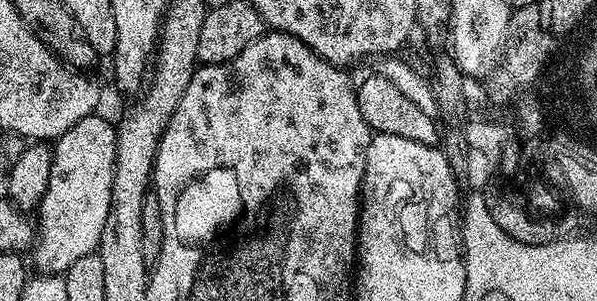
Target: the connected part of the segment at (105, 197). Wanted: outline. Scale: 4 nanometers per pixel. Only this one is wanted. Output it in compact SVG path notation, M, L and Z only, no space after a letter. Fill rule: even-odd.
M99 115L80 119L76 127L64 131L64 135L53 142L54 158L52 173L48 175L48 191L36 210L36 236L32 246L34 265L42 275L65 275L68 267L76 259L95 252L104 232L104 222L108 220L108 203L112 199L112 175L116 163L116 129Z

